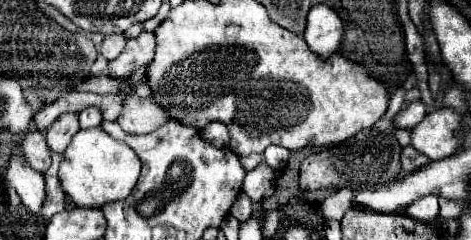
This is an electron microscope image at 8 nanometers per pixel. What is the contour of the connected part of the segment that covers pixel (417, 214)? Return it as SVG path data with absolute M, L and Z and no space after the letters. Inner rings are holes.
M422 197L422 201L414 201L406 215L420 223L430 223L438 215L438 197Z

